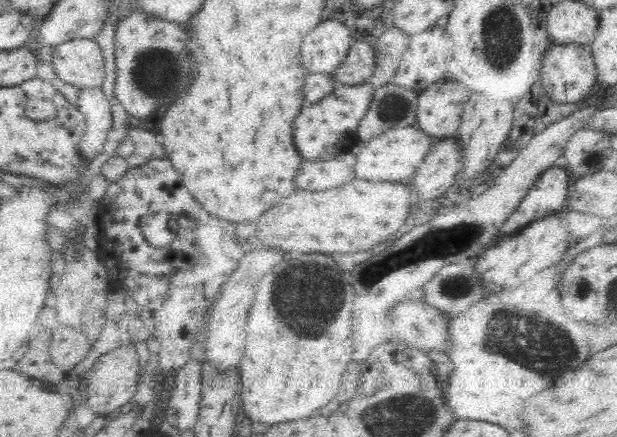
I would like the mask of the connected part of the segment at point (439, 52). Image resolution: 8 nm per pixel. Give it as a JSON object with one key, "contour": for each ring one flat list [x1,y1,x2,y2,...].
{"contour":[[434,24,409,38,401,63,393,73,392,80,396,84,421,91,448,74,443,24]]}

